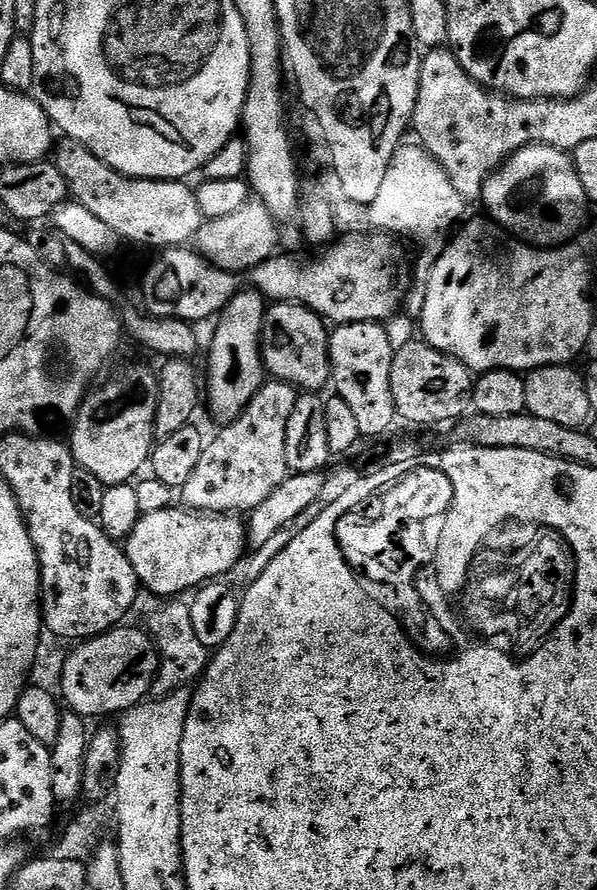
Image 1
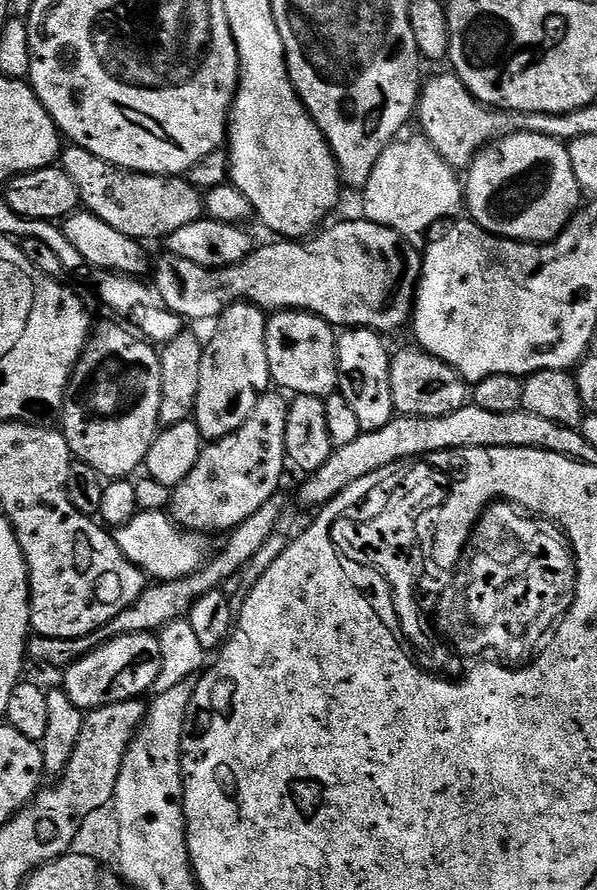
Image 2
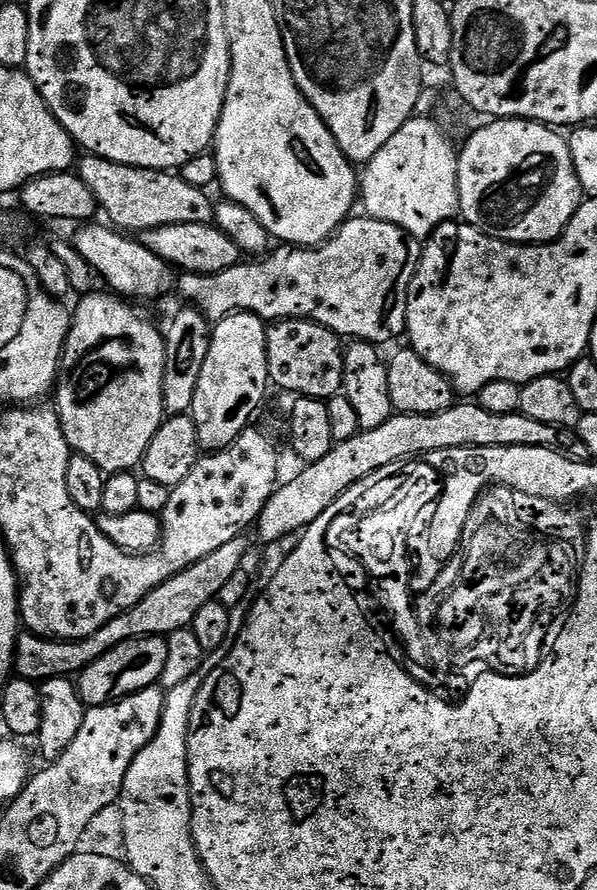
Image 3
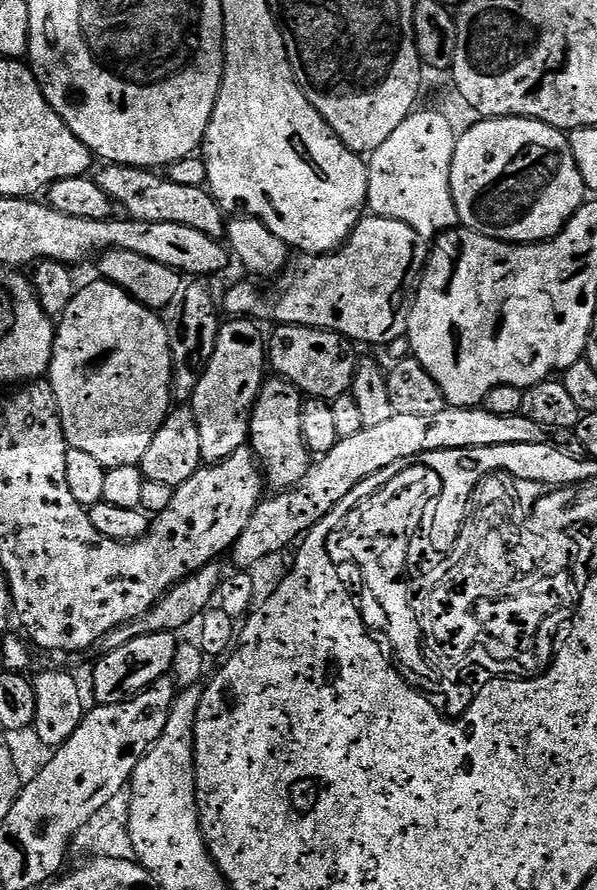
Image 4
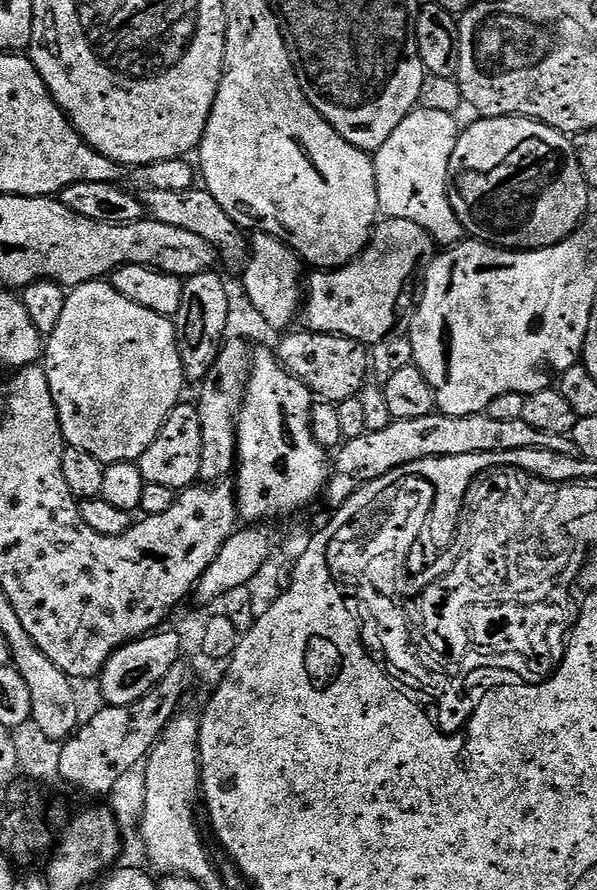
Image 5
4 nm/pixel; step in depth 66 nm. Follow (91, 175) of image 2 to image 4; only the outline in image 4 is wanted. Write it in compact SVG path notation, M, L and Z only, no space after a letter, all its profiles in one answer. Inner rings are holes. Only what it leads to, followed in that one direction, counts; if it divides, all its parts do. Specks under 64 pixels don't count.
M105 163L104 169L100 173L95 173L94 179L106 194L110 194L113 205L125 208L127 215L134 220L142 222L170 222L171 224L181 224L184 228L202 230L202 234L223 237L226 232L226 213L219 204L216 203L212 193L207 187L195 188L194 186L178 186L178 182L165 178L159 171L147 168L132 168L129 164L110 164Z

